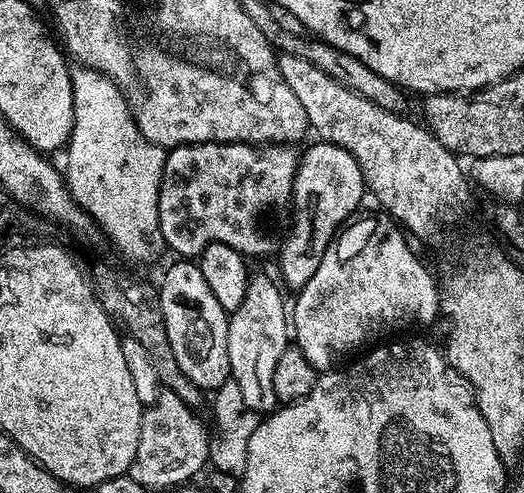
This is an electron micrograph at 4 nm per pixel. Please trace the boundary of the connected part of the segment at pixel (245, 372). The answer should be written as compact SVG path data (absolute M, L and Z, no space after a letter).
M251 275L248 290L244 290L244 302L229 315L228 322L230 375L240 386L244 402L259 414L269 414L279 407L276 390L272 390L272 374L276 374L276 361L292 340L288 304L282 301L279 285L275 284L266 276Z

